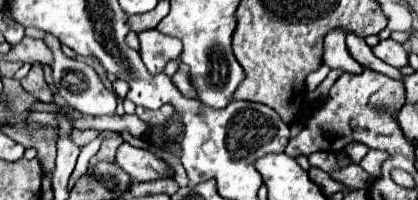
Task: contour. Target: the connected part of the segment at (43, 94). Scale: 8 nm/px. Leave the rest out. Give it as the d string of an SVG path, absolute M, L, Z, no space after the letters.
M40 63L32 65L30 77L26 77L26 91L34 95L38 101L52 101L52 93L44 81L44 71Z

